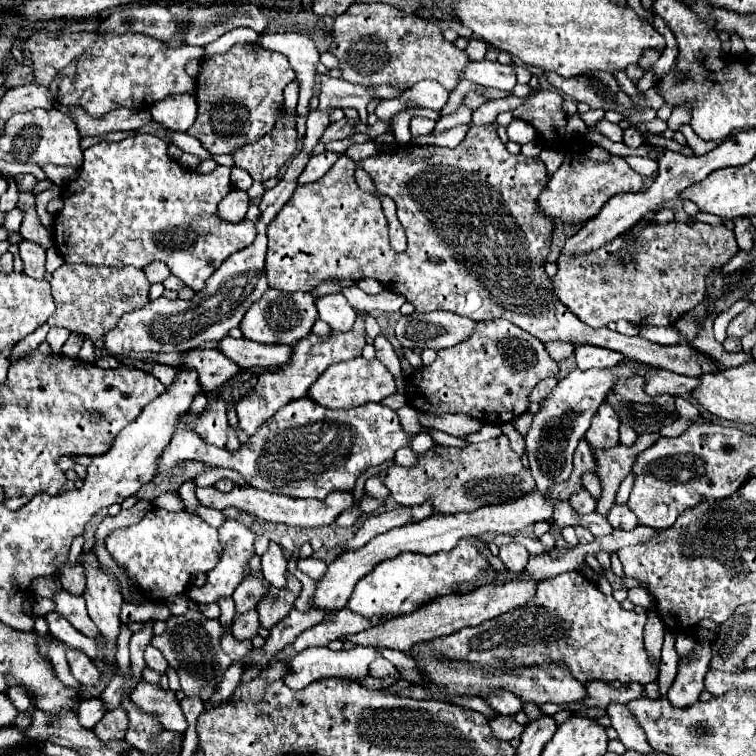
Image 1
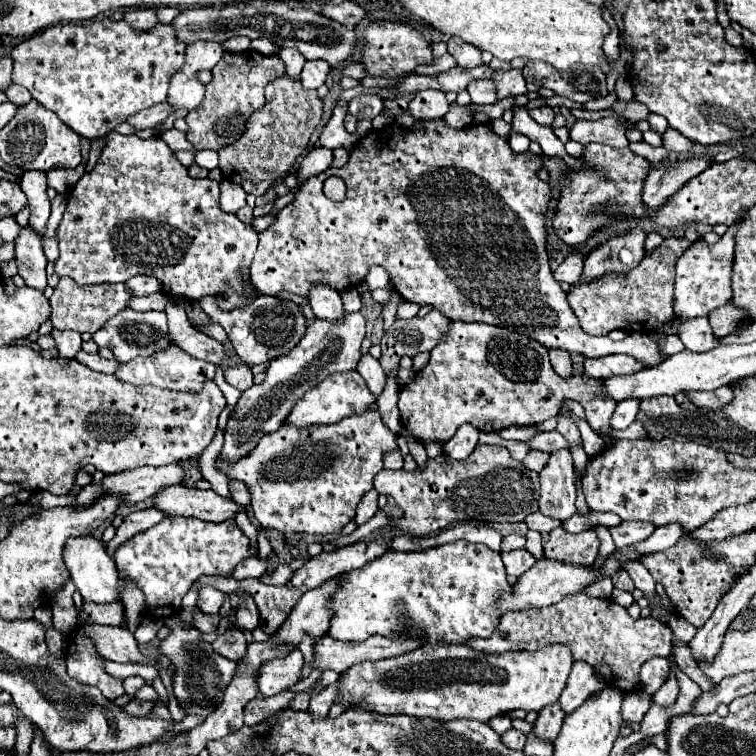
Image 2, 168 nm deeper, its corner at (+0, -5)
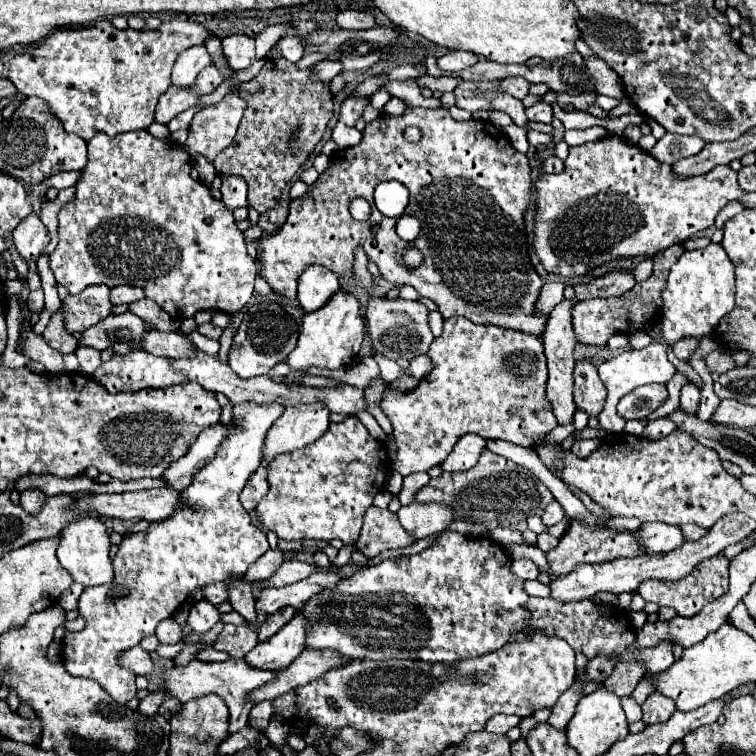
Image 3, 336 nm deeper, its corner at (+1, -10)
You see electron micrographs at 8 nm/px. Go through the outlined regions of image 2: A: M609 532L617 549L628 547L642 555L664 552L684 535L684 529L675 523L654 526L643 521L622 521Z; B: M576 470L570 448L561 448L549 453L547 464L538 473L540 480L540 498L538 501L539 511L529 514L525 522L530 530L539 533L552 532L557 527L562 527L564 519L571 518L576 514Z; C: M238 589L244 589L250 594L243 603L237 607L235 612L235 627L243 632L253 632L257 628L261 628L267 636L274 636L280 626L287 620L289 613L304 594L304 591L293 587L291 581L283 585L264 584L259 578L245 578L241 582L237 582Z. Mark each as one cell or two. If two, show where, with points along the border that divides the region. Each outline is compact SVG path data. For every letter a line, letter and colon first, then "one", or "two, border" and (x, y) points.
A: two, border (656, 526), (644, 539), (634, 542), (628, 547)
B: two, border (539, 511), (550, 517), (562, 520)
C: two, border (250, 596), (258, 611), (258, 626)

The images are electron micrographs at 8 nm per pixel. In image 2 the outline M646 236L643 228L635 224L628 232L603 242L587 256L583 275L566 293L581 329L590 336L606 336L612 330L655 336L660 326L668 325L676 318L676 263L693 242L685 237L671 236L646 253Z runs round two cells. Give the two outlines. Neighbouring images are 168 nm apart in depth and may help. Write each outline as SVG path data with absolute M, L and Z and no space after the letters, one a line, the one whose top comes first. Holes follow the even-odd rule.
M635 224L628 232L613 236L589 254L578 283L609 273L628 273L646 256L647 234Z
M671 236L641 259L628 273L609 273L600 278L575 283L567 292L569 307L578 318L581 329L590 336L606 336L612 330L640 332L655 336L662 325L668 325L675 315L676 263L683 251L693 242L687 238Z

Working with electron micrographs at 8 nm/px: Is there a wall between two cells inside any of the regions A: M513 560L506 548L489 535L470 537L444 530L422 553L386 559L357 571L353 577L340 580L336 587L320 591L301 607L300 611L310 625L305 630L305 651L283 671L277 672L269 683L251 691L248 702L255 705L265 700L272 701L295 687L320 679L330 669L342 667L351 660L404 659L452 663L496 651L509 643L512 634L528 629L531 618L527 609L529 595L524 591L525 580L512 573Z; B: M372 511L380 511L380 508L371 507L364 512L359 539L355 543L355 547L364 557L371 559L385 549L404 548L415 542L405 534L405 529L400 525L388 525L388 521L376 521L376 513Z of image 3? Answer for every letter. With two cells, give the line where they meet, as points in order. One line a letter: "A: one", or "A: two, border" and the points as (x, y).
A: two, border (305, 650), (335, 650), (346, 661)
B: one

